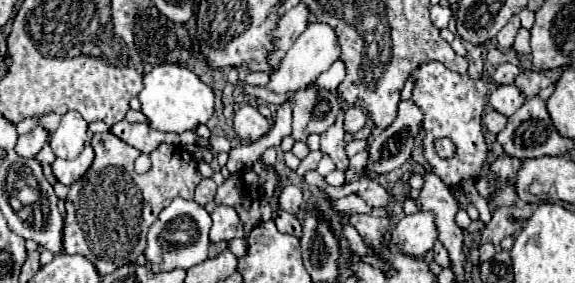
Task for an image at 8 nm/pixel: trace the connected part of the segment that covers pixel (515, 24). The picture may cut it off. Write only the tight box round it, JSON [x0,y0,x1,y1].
[497,16,521,48]

